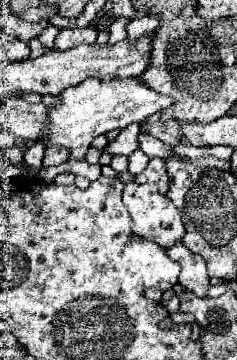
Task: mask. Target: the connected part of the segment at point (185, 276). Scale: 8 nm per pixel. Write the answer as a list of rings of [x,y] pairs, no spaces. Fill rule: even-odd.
[[[176,242],[174,246],[166,248],[168,258],[172,258],[174,262],[178,260],[178,264],[182,266],[178,282],[194,292],[196,296],[206,298],[208,297],[208,290],[210,288],[210,279],[204,266],[204,260],[200,254],[190,252],[182,242]]]

